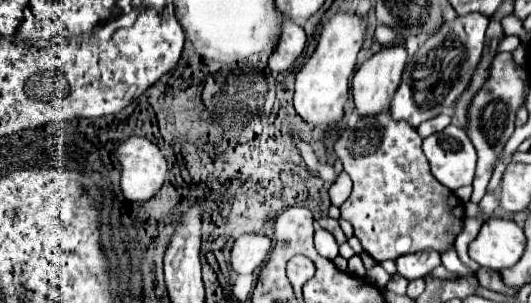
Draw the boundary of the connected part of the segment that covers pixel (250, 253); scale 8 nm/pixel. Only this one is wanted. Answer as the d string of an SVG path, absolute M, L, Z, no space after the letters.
M255 233L241 235L231 249L233 271L239 273L239 275L253 273L259 265L263 265L263 261L267 259L269 249L271 249L271 239L269 237L255 235Z

